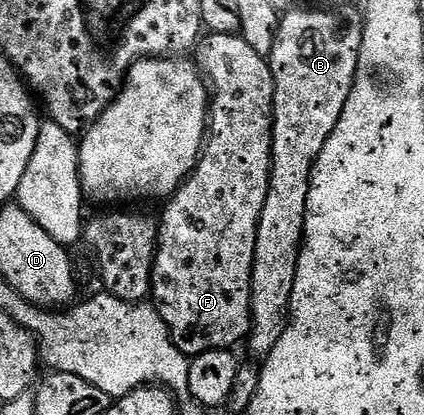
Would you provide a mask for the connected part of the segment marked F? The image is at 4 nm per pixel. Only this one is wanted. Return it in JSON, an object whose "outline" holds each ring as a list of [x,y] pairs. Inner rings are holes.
{"outline":[[[208,32],[206,36],[198,42],[197,45],[197,64],[206,80],[209,82],[209,124],[207,127],[207,136],[203,146],[203,152],[199,154],[199,162],[195,164],[195,169],[188,175],[186,181],[179,186],[176,193],[171,194],[167,205],[163,209],[163,217],[158,218],[159,222],[159,242],[157,243],[157,251],[155,252],[155,262],[153,263],[153,271],[151,272],[151,297],[155,310],[161,315],[161,319],[165,323],[165,327],[171,332],[173,343],[177,347],[177,351],[183,353],[184,358],[194,359],[200,357],[202,353],[213,353],[216,351],[231,351],[236,347],[235,344],[239,340],[246,338],[251,332],[251,276],[253,275],[253,255],[255,254],[255,244],[257,243],[257,227],[261,219],[261,211],[265,207],[265,195],[269,195],[269,179],[271,178],[271,140],[273,139],[273,95],[275,94],[275,80],[273,79],[273,71],[271,70],[270,60],[261,55],[257,55],[257,51],[253,51],[253,47],[249,47],[249,43],[245,43],[245,39],[238,32],[236,33],[212,33]]]}

